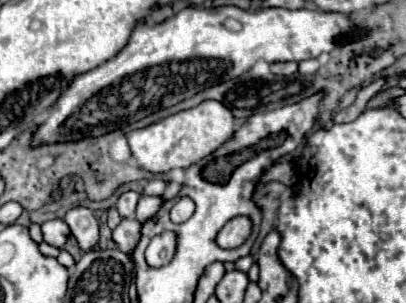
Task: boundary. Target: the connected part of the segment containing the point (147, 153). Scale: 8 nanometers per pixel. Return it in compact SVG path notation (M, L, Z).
M208 99L192 109L168 115L158 123L126 133L126 141L140 167L152 173L164 173L174 167L186 169L192 163L202 161L212 151L216 151L226 141L226 137L230 137L232 131L234 131L234 117L230 109L226 109L220 101Z

